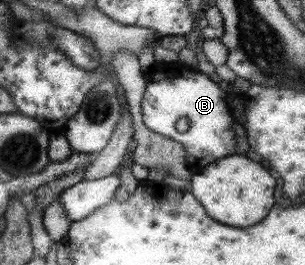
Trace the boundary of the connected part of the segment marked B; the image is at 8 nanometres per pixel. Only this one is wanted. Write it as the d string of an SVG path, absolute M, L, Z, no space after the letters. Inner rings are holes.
M178 61L155 63L144 77L146 87L140 101L143 125L157 135L177 141L183 147L187 166L201 165L204 168L233 153L233 115L227 104L224 85L213 83L209 76ZM179 117L187 119L188 130L185 132L180 133L175 129Z

